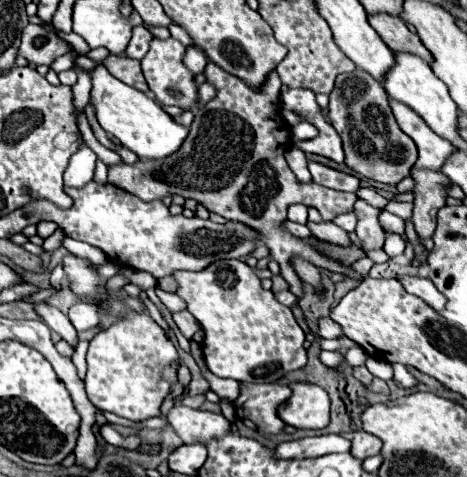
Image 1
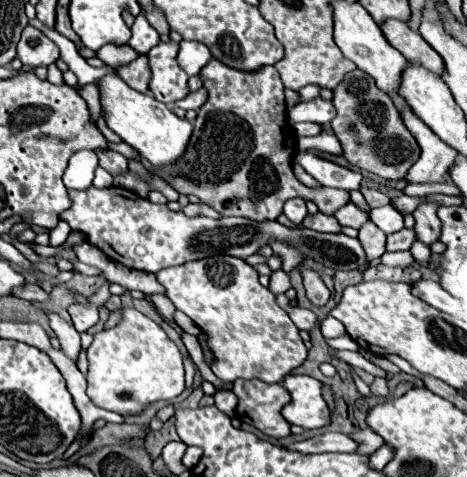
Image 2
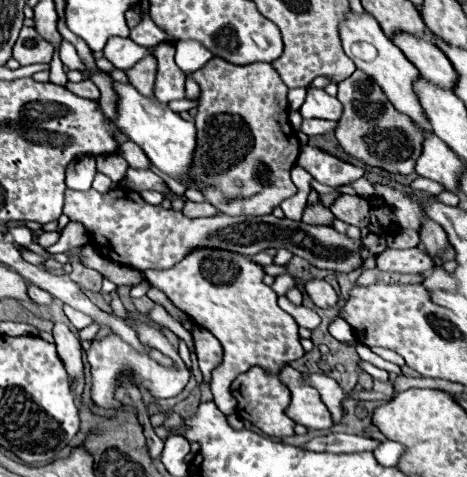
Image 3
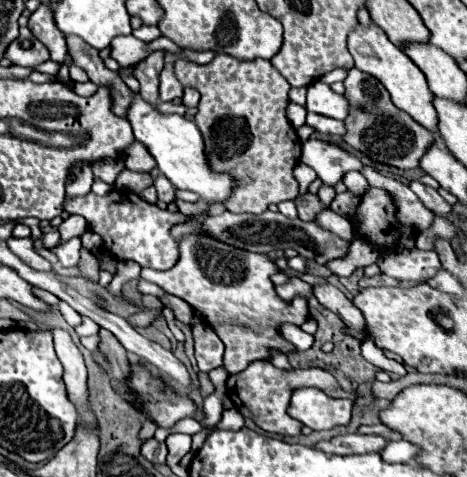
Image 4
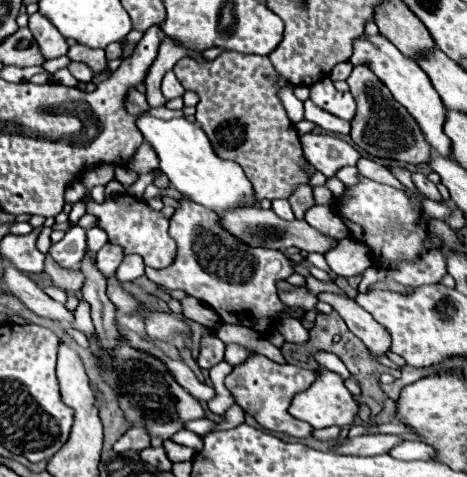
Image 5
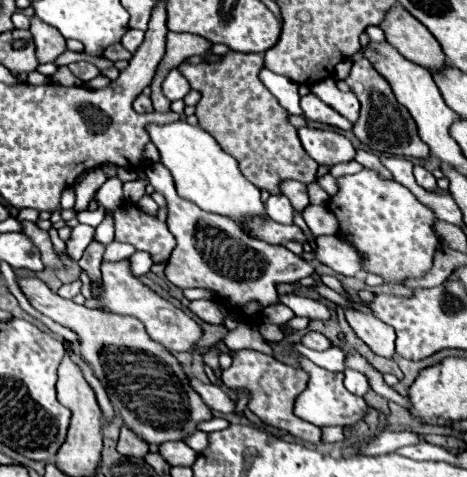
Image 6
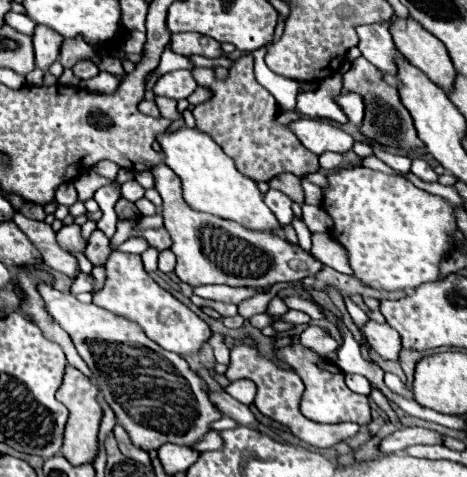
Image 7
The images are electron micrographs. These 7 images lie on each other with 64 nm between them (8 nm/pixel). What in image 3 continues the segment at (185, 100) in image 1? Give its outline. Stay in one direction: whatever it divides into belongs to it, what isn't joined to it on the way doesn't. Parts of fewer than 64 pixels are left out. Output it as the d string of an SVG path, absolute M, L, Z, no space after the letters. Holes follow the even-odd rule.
M168 42L156 46L152 52L152 56L158 62L156 82L154 82L154 98L164 104L186 96L186 92L184 92L186 74L176 66L174 52L176 52L174 44L168 44Z

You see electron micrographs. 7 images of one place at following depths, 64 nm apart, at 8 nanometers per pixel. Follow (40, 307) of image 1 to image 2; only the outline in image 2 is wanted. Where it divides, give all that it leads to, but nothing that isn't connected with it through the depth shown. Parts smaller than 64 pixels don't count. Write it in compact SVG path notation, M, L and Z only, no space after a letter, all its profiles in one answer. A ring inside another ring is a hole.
M46 312L46 314L50 318L50 328L56 332L58 340L62 344L62 352L68 354L72 360L76 360L76 356L80 352L80 334L76 332L76 328L70 322L62 320L58 314L54 314L54 312Z

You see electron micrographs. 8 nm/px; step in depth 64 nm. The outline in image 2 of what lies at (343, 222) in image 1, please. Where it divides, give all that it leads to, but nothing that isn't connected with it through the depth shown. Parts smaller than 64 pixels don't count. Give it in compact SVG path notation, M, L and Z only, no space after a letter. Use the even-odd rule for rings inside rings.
M350 202L348 206L344 206L344 210L336 212L334 218L336 218L342 226L350 226L350 228L360 228L360 226L368 220L368 216L366 216L358 206L354 206L354 202Z

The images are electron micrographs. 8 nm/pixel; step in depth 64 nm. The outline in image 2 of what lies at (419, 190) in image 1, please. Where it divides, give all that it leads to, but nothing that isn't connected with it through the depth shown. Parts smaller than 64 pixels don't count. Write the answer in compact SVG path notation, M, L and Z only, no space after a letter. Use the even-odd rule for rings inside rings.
M420 202L420 206L414 210L414 232L424 244L432 244L440 236L440 220L436 216L438 204L436 202Z

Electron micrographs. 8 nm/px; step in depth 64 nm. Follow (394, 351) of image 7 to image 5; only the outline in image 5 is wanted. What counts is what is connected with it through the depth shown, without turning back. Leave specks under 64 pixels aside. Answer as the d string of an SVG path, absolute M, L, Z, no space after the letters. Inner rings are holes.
M320 292L318 300L330 304L346 322L346 326L376 354L386 354L390 348L390 340L388 340L388 332L384 332L384 328L380 328L372 316L368 316L368 312L364 308L360 308L352 298L342 296L342 294L334 294L334 292Z

